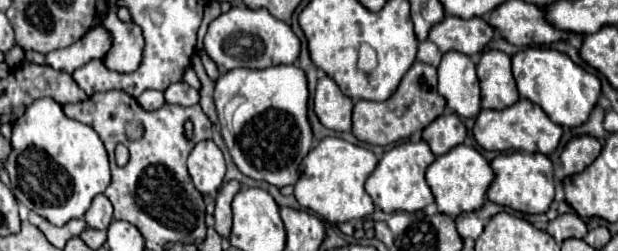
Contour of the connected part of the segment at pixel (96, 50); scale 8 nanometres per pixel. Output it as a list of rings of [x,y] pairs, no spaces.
[[[98,25],[90,29],[78,43],[66,49],[50,51],[46,55],[36,51],[26,51],[26,61],[36,65],[48,65],[58,71],[74,73],[78,67],[86,65],[92,59],[104,59],[110,47],[112,47],[112,33],[104,25]]]

